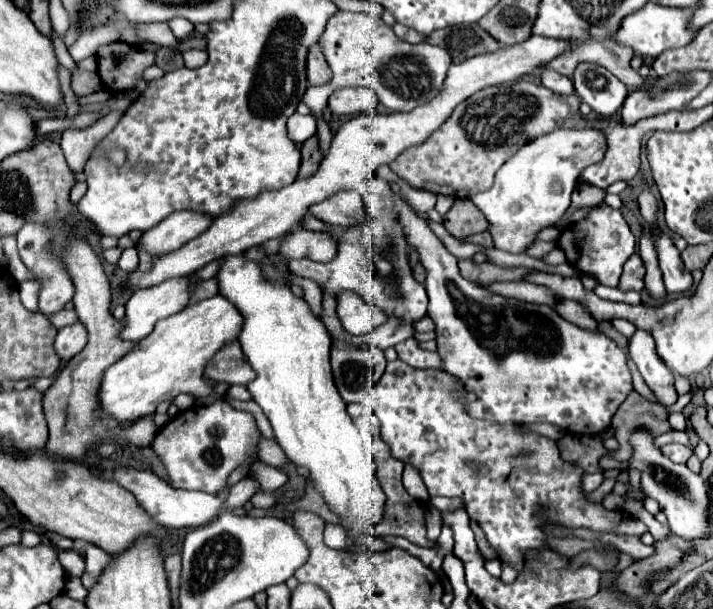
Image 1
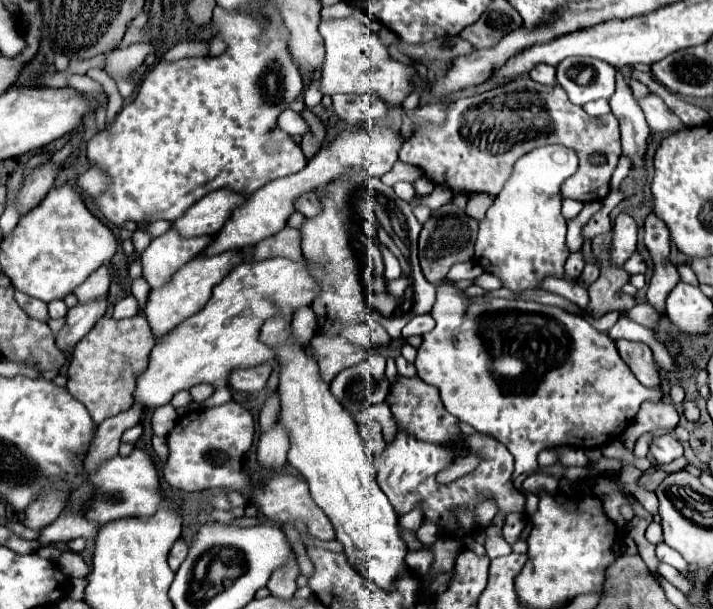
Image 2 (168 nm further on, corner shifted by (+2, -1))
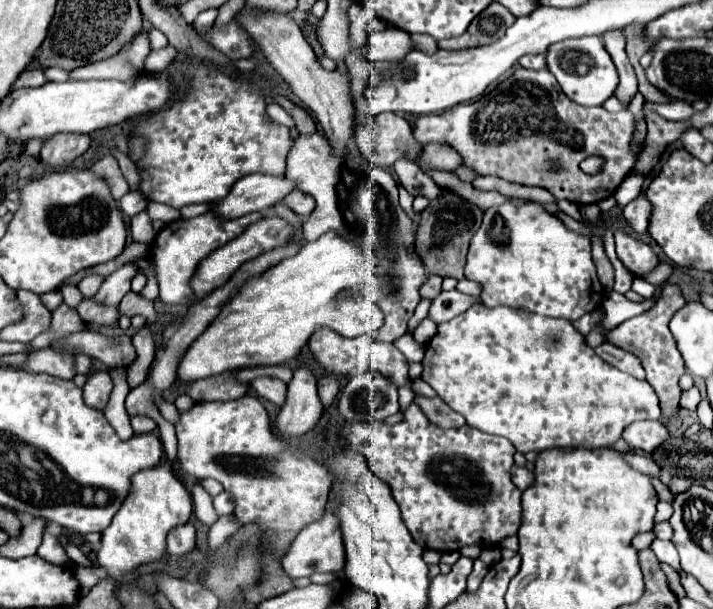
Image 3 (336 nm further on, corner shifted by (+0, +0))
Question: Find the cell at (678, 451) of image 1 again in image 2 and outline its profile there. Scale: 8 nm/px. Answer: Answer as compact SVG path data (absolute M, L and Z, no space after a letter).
M665 433L665 435L659 435L659 437L651 439L649 453L659 463L671 463L673 459L677 459L677 457L683 455L683 447L681 447L681 443L673 435Z

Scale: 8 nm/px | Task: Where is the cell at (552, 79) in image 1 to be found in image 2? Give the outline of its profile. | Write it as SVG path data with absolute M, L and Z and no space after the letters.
M535 65L531 71L529 71L529 77L537 83L555 83L555 67L551 65Z

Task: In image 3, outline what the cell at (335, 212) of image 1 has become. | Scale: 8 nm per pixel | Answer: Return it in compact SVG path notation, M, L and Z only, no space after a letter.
M293 190L289 192L285 198L283 198L283 204L287 204L295 214L299 216L309 216L315 208L315 200L305 194L305 192L299 192L299 190Z

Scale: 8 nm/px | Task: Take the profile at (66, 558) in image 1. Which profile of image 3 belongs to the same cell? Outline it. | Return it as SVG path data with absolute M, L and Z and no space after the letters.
M77 564L75 570L73 570L73 574L75 574L75 578L79 580L79 584L81 584L81 586L87 586L87 588L91 588L91 586L95 586L95 584L99 582L97 574L95 574L93 568L89 568L89 566Z

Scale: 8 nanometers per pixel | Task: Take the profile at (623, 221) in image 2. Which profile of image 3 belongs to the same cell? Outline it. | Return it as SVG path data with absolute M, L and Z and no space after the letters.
M637 196L623 208L623 218L635 234L645 234L651 216L651 202L645 196Z

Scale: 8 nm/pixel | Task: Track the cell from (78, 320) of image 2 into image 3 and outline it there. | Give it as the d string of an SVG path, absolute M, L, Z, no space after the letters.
M123 266L119 270L115 270L111 276L105 278L105 282L101 284L101 290L93 296L95 302L101 302L105 306L117 306L121 302L121 298L131 290L131 278L137 274L135 266Z

